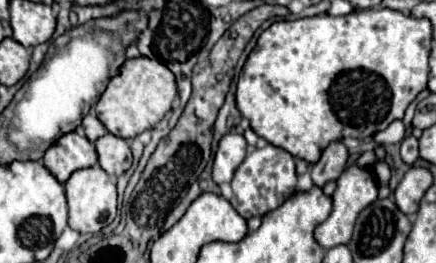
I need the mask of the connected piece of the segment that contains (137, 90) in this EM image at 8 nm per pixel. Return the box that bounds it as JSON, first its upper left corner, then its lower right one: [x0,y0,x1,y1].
[95,56,177,138]

